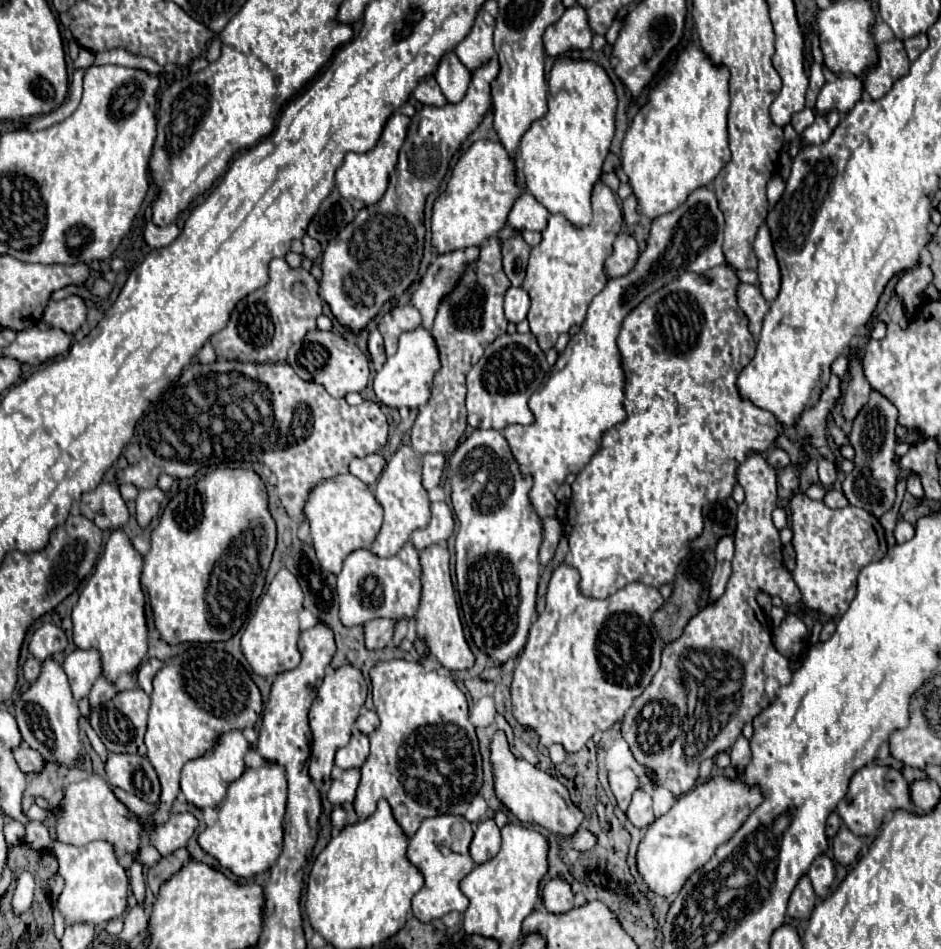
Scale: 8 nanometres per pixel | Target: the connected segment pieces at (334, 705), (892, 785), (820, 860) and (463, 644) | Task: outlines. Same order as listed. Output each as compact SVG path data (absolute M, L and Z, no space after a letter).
M341 666L337 670L327 670L325 680L317 692L317 698L309 710L309 724L311 724L311 732L313 732L313 748L311 748L311 760L309 760L309 776L313 778L313 782L321 784L323 780L331 778L331 768L333 768L333 758L335 752L345 746L351 738L351 728L353 722L359 716L361 706L365 704L367 692L363 692L365 678L361 674L361 670L357 670L355 666Z
M863 766L851 778L847 796L837 804L837 814L841 816L843 824L849 830L853 830L853 834L871 836L881 826L885 814L891 810L897 810L897 808L913 810L911 800L909 800L909 784L901 776L901 772L895 768L889 768L889 766Z
M825 854L817 856L817 858L813 860L813 864L811 864L807 876L811 878L811 884L813 884L813 888L815 888L815 894L817 894L819 898L827 896L829 886L831 886L833 880L835 880L833 860L831 860L829 856L825 856Z
M433 544L421 552L421 584L423 584L423 594L421 594L421 604L417 612L417 634L423 638L429 646L429 650L437 656L441 666L449 670L467 670L473 668L475 656L465 640L463 634L463 624L459 618L459 608L457 608L457 598L455 598L455 588L451 582L451 572L449 572L449 550Z

